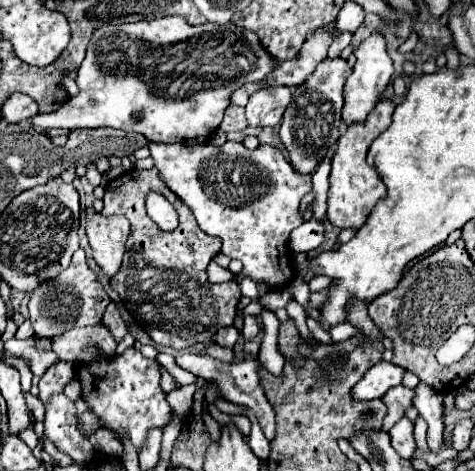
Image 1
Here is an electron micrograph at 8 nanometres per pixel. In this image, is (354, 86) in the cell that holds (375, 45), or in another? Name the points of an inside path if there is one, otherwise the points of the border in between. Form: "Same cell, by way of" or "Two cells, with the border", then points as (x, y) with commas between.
Same cell, by way of (354, 83)

